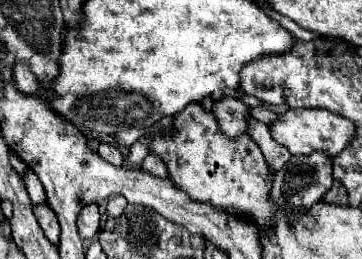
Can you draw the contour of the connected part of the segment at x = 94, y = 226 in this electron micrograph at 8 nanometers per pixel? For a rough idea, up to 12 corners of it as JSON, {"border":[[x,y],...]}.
{"border":[[98,204],[78,216],[80,238],[94,238],[100,228]]}

